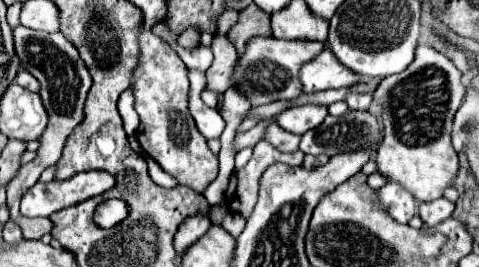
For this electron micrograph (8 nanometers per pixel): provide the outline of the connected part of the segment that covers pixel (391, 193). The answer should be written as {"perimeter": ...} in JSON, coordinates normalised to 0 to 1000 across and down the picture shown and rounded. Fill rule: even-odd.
{"perimeter":[[[812,678],[791,708],[791,753],[800,783],[808,783],[812,805],[833,835],[850,835],[866,805],[866,738],[825,678]]]}

